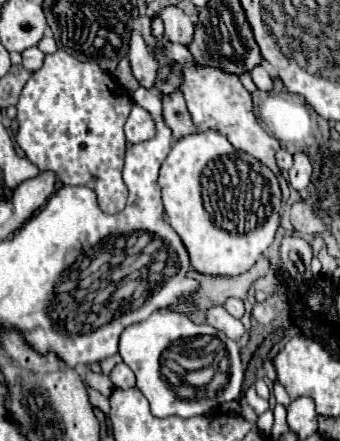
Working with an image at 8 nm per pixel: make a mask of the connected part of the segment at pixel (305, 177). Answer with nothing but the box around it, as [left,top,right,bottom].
[288,152,312,190]

